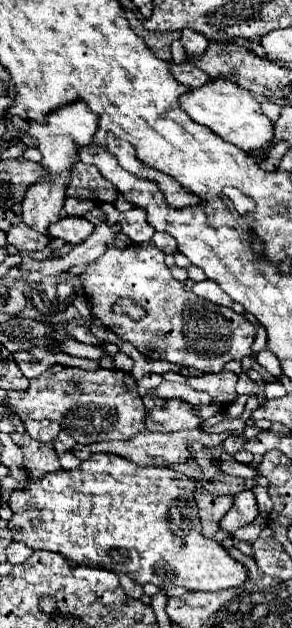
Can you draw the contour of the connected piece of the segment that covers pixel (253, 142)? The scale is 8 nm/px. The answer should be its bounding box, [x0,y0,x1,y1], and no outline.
[181,78,273,152]

